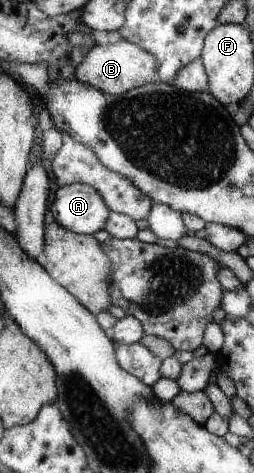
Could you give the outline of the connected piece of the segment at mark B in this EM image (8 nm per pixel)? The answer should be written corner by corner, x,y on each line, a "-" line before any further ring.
128,40
118,41
113,45
95,45
84,55
82,62
76,67
76,80
100,89
109,95
127,94
134,88
148,83
159,82
157,61
154,57

